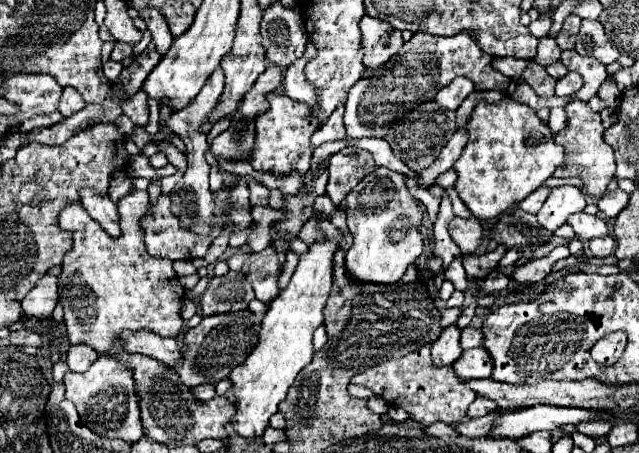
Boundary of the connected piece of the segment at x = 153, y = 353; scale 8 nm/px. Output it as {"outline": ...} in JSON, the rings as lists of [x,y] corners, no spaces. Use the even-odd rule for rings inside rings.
{"outline":[[[122,330],[116,340],[122,342],[122,348],[132,354],[144,354],[158,362],[178,362],[180,348],[176,338],[162,338],[152,330]]]}

